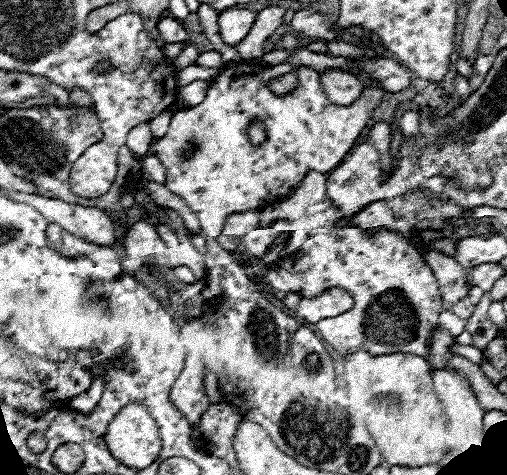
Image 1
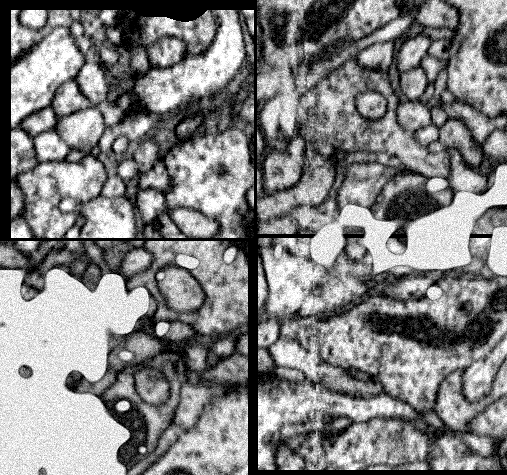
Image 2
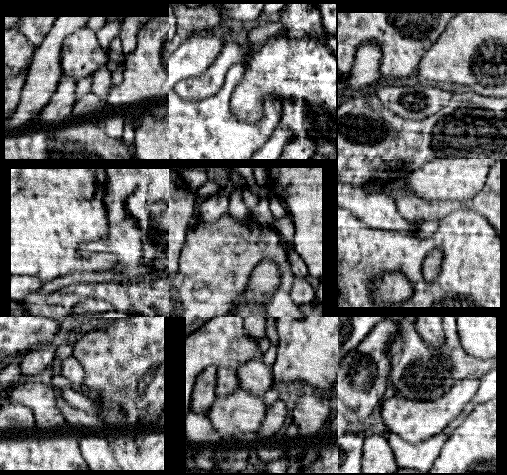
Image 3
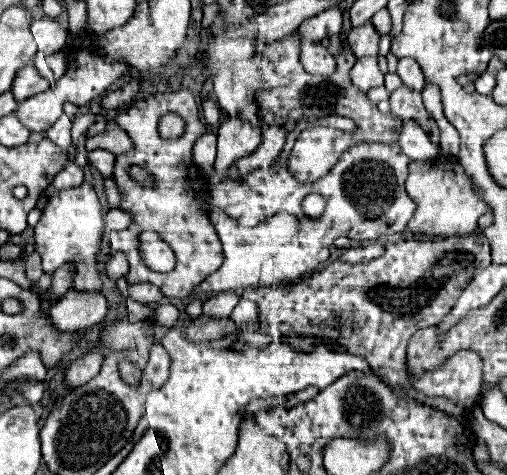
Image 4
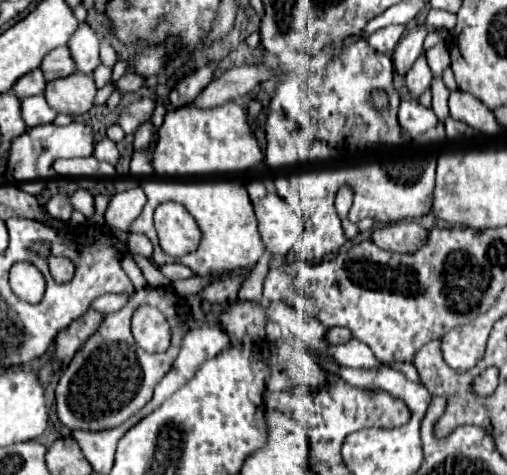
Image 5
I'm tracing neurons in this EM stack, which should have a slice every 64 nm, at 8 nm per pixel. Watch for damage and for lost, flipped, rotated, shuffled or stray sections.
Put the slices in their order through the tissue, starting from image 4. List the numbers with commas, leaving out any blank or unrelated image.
4, 2, 5, 1, 3

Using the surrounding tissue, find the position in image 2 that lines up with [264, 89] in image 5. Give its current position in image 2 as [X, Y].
[261, 102]

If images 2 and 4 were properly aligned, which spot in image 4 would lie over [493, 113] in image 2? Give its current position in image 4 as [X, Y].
[447, 72]

